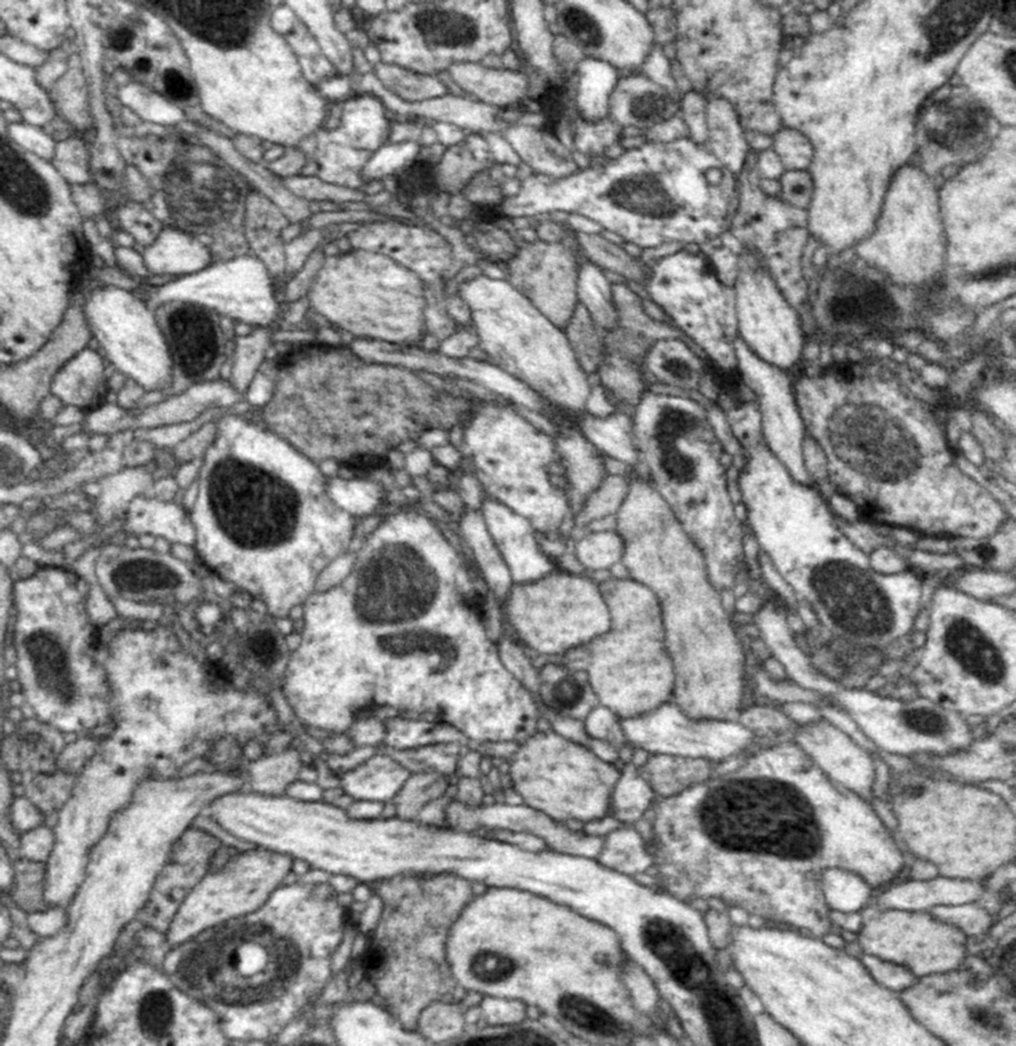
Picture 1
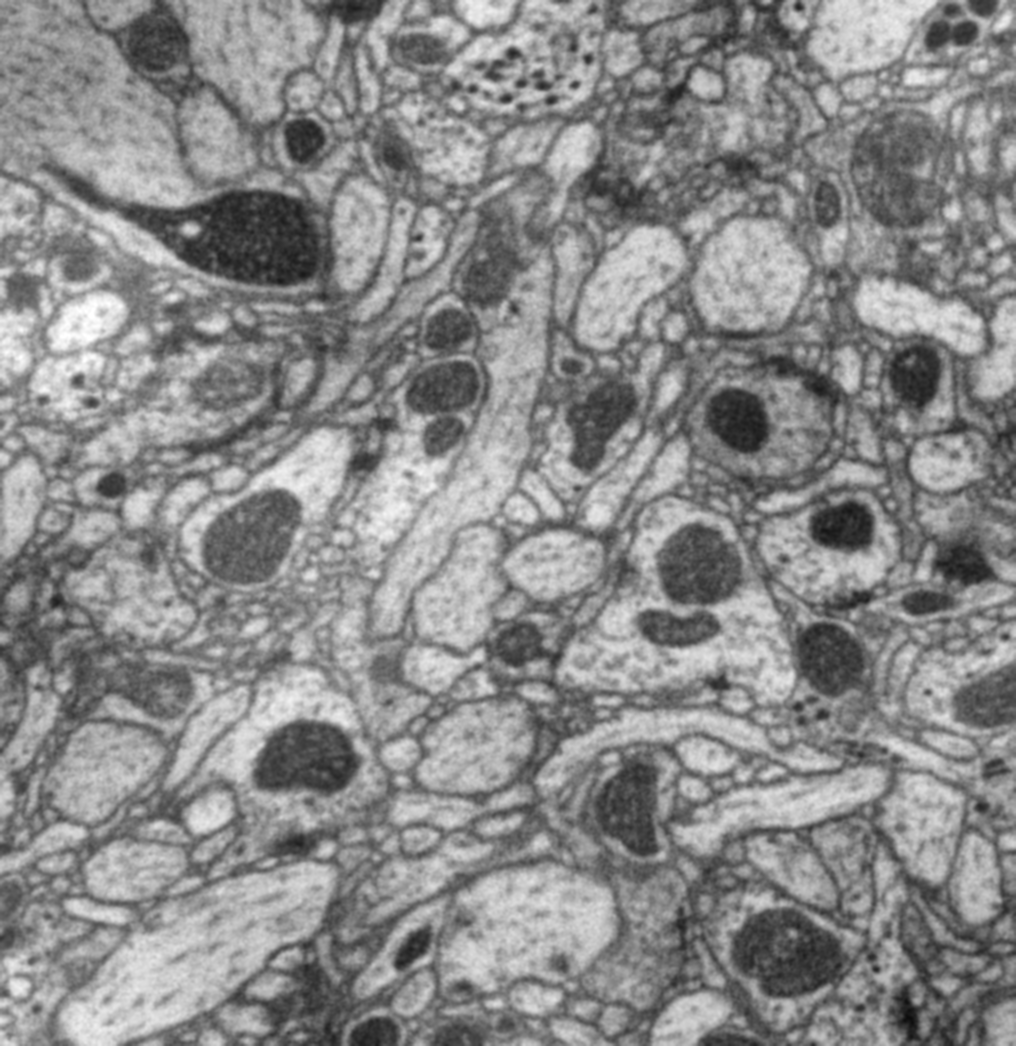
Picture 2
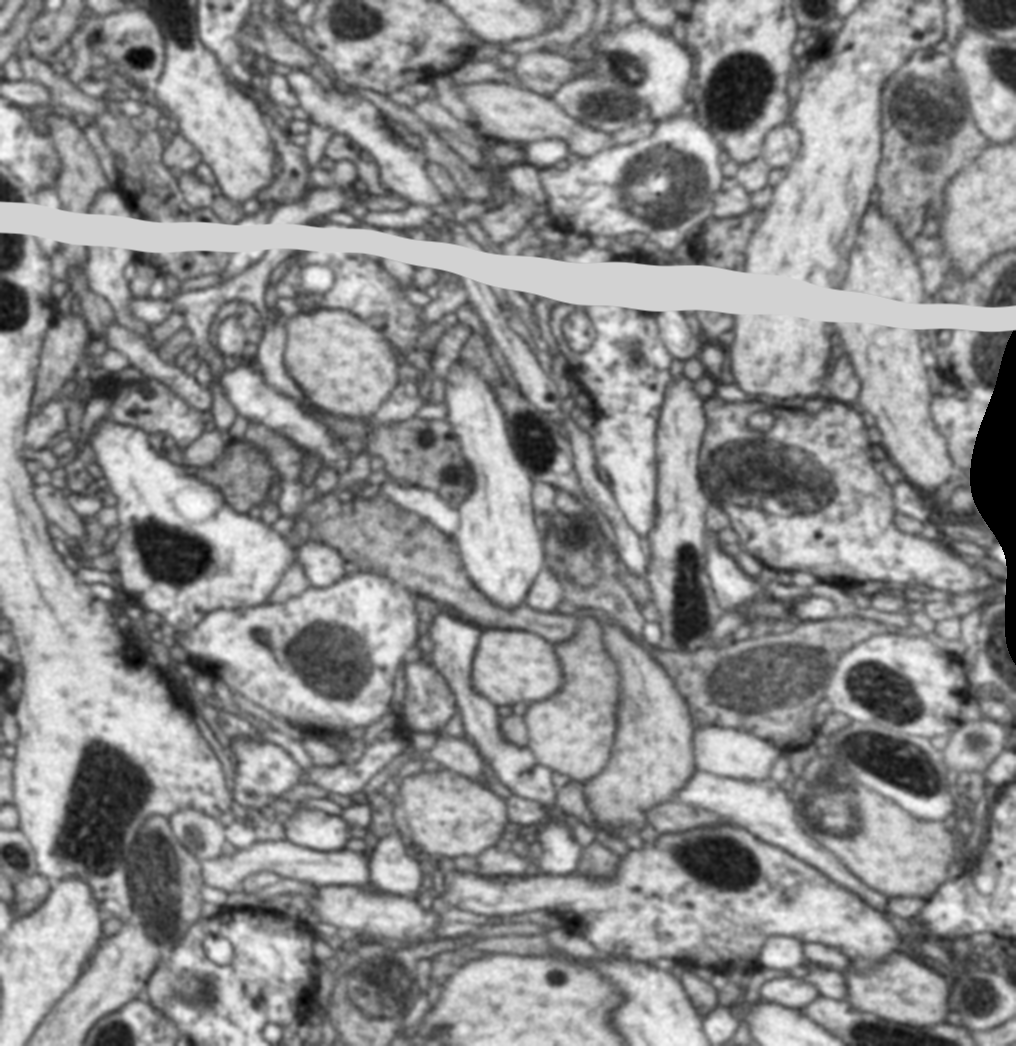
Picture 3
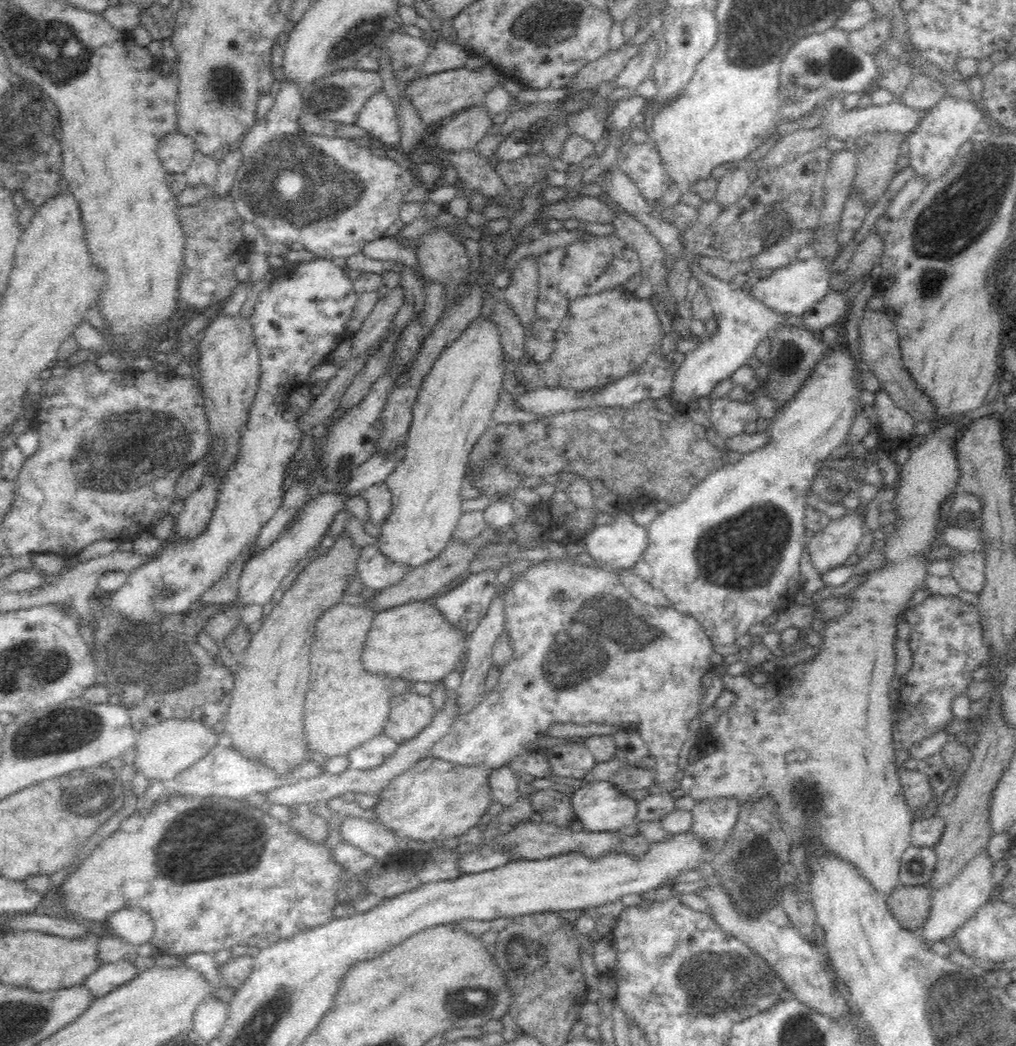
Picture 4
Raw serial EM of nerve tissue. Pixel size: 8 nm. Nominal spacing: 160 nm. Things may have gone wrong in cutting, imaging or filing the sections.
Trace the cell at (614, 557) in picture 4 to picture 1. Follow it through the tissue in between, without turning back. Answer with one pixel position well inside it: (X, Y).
(359, 498)

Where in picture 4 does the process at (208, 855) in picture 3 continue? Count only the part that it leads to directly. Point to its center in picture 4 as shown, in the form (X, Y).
(713, 820)

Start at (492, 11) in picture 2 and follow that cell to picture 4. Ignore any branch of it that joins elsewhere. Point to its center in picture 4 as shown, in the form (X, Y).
(379, 118)

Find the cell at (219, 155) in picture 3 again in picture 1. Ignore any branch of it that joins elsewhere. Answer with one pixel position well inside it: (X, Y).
(250, 84)

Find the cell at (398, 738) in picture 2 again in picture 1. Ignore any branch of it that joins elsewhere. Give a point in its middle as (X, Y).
(632, 797)

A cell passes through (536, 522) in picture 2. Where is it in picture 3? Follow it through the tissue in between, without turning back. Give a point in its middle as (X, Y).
(544, 594)

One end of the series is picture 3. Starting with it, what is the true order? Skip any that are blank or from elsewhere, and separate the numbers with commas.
3, 4, 1, 2

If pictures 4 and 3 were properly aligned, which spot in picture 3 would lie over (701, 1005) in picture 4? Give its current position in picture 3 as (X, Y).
(215, 1013)

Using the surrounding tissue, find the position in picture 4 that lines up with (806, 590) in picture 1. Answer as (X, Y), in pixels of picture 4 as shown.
(190, 601)

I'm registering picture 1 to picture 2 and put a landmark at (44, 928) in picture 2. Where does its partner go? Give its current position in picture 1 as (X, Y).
(976, 1000)

